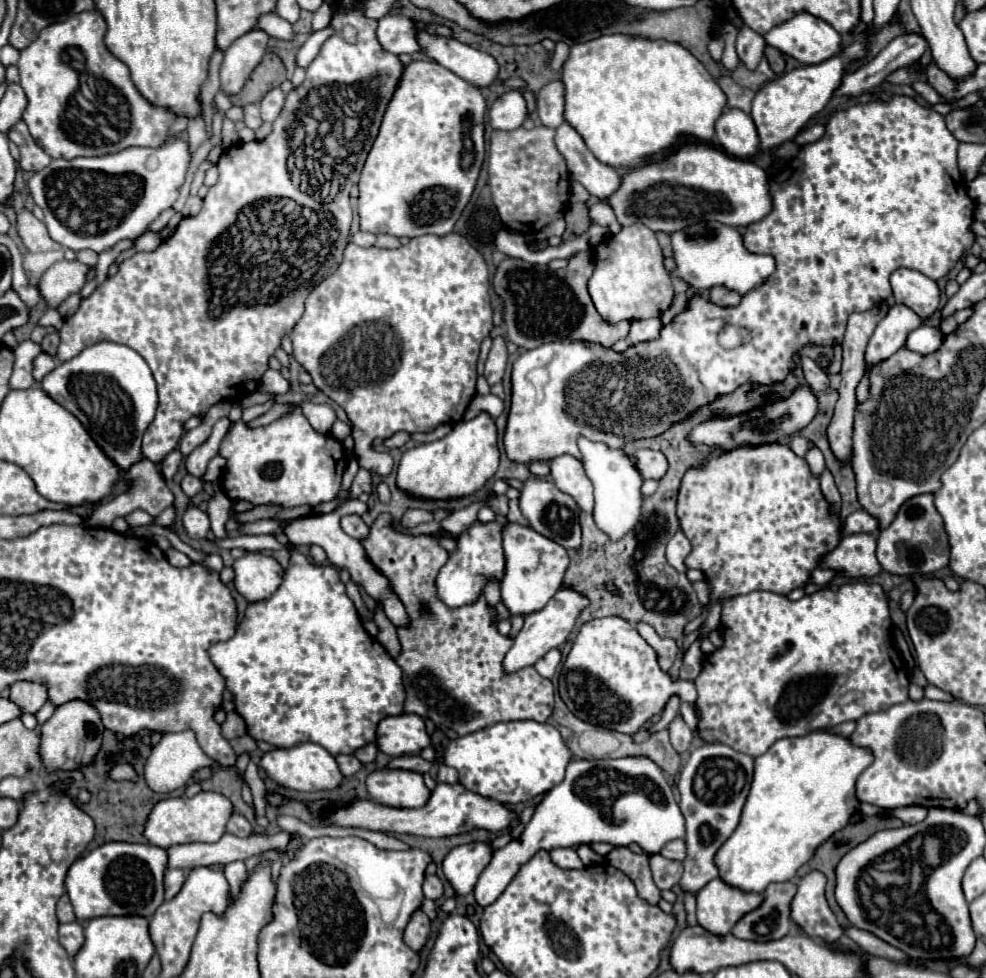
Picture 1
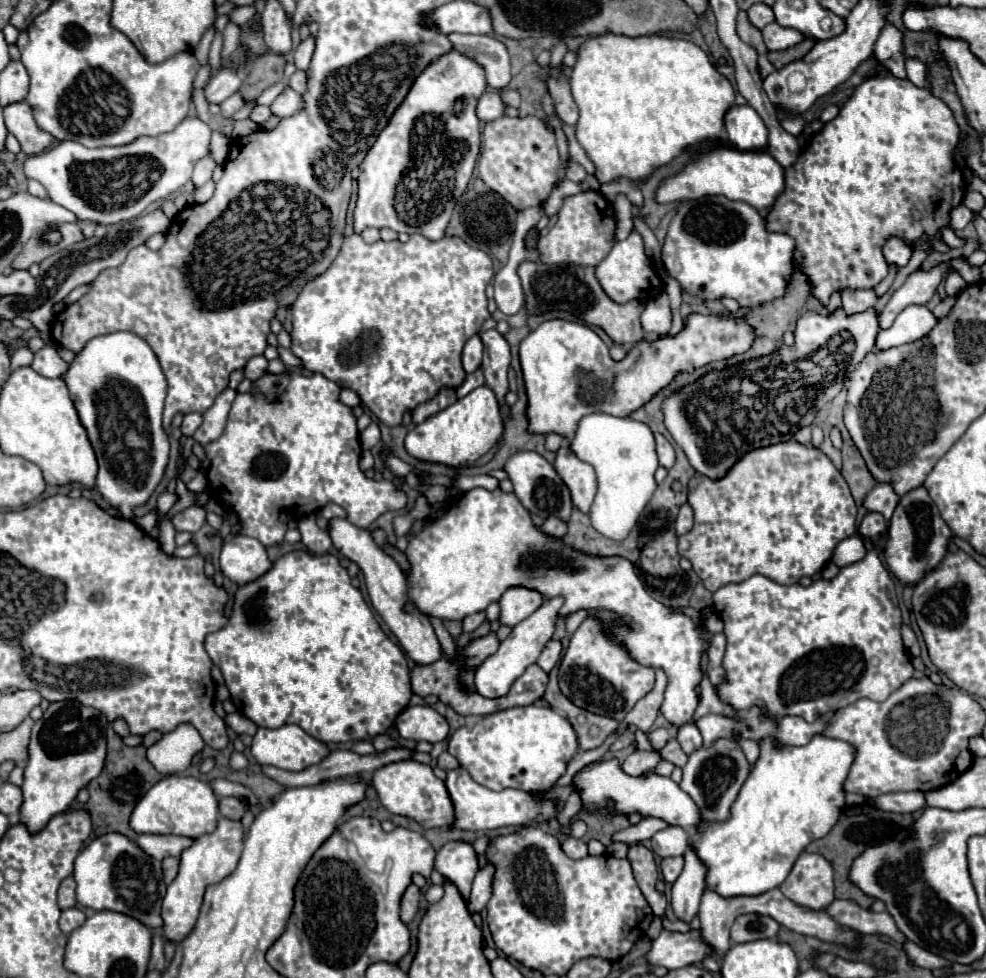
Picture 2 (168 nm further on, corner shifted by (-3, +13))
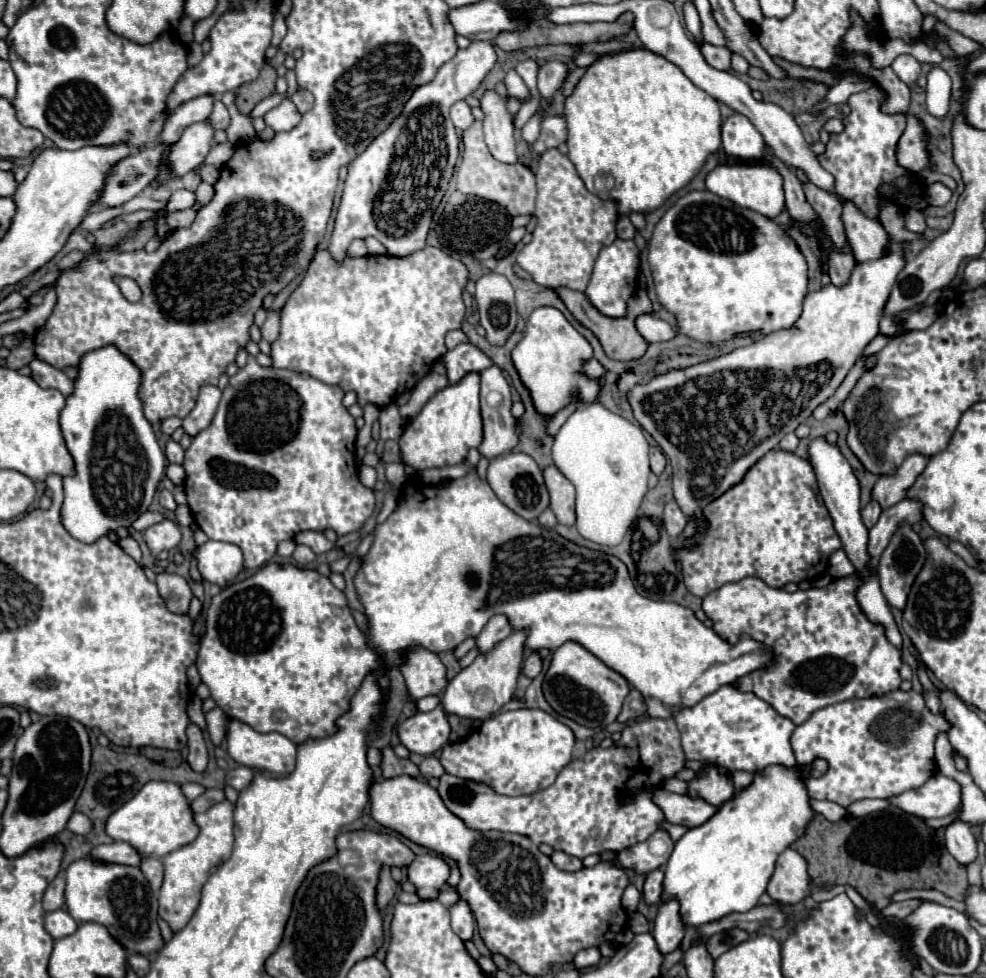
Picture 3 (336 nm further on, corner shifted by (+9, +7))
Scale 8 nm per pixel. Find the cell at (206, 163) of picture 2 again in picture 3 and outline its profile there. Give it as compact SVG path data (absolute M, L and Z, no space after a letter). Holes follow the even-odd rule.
M230 142L214 144L214 146L212 146L212 150L210 150L210 154L208 154L208 158L206 158L204 162L206 162L206 164L214 164L214 166L220 166L220 168L222 168L222 166L232 158L234 150L236 150L236 146L234 146L234 144L230 144Z

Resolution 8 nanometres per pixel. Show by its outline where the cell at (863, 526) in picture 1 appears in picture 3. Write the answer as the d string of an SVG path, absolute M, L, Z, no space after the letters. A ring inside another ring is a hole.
M910 454L894 474L880 476L880 480L872 490L872 498L878 500L882 508L890 508L896 502L900 502L906 496L908 488L924 472L924 466L928 464L928 460L930 458L924 454Z

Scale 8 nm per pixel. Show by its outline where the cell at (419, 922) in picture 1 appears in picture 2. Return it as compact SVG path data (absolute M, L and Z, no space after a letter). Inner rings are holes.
M412 884L406 890L406 894L402 896L402 912L400 912L400 918L402 918L404 924L410 924L416 918L418 910L420 910L420 896L422 894L420 894L420 888L416 884Z

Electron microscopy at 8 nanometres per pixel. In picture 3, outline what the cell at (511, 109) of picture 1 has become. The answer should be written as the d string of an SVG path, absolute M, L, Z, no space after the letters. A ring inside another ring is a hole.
M462 100L462 102L456 102L450 110L450 120L452 124L458 128L458 130L466 130L468 126L472 126L474 122L474 116L470 112L470 106Z

